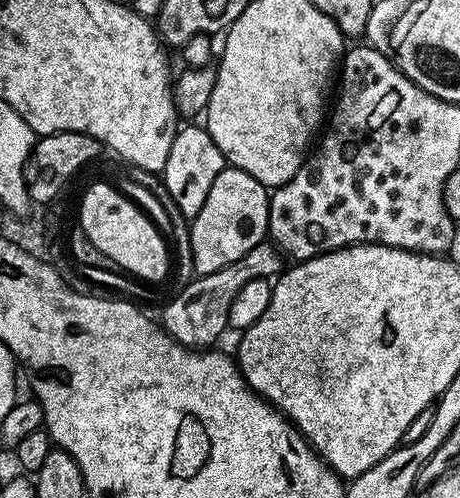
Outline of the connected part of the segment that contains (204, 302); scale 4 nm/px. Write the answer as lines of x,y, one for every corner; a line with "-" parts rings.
265,241
254,245
246,257
234,261
234,265
218,269
209,275
201,275
193,278
193,283
188,283
181,289
180,295
176,295
164,307
164,319
162,326
170,338
176,340
183,347
193,349
208,349
220,339
223,331
229,330
228,318
230,317
230,305
234,301
238,289
246,285
246,281
254,281
265,277
276,277
285,270
286,259
283,254
271,242

